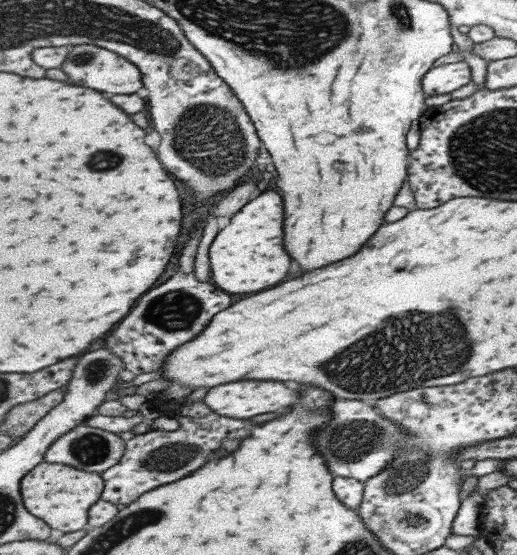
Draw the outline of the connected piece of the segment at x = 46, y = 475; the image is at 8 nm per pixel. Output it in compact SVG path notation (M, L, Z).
M43 462L24 479L22 491L29 511L67 534L89 527L89 513L101 500L107 480L100 472L81 470L64 463Z

